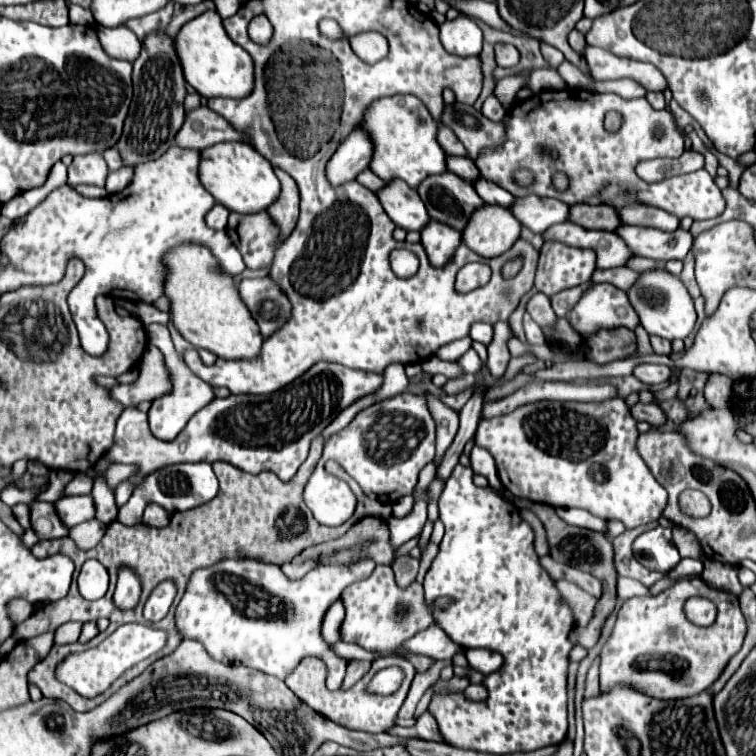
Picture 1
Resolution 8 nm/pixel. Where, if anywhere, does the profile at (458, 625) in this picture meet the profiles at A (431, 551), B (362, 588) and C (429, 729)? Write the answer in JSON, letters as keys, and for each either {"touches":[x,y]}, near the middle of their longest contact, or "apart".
{"A":{"touches":[430,565]},"B":{"touches":[424,595]},"C":{"touches":[438,729]}}

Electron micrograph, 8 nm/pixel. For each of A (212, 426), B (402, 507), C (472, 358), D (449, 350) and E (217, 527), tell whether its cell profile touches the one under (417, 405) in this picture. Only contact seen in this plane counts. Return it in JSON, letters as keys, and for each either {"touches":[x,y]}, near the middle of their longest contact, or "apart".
{"A":{"touches":[362,409]},"B":{"touches":[401,496]},"C":"apart","D":"apart","E":{"touches":[321,452]}}

